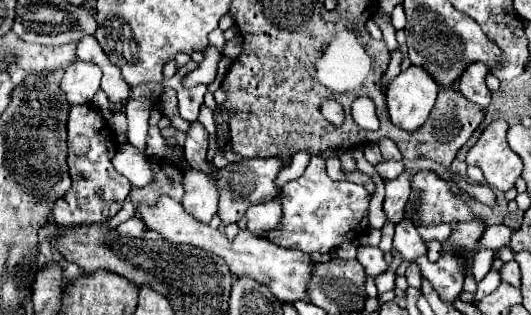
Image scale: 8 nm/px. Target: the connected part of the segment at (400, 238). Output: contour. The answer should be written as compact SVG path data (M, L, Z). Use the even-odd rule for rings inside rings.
M406 217L396 225L396 233L392 239L392 247L402 253L404 261L410 261L414 257L426 255L426 243L416 233L416 225Z

